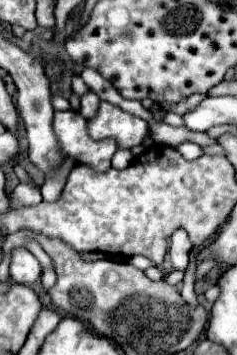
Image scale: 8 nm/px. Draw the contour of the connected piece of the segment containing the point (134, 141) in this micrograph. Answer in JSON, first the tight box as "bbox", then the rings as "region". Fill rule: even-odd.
{"bbox":[89,101,149,149],"region":[[[101,101],[99,115],[89,119],[89,135],[93,139],[113,137],[121,149],[143,145],[149,135],[149,125],[141,117],[135,117],[113,103]]]}

